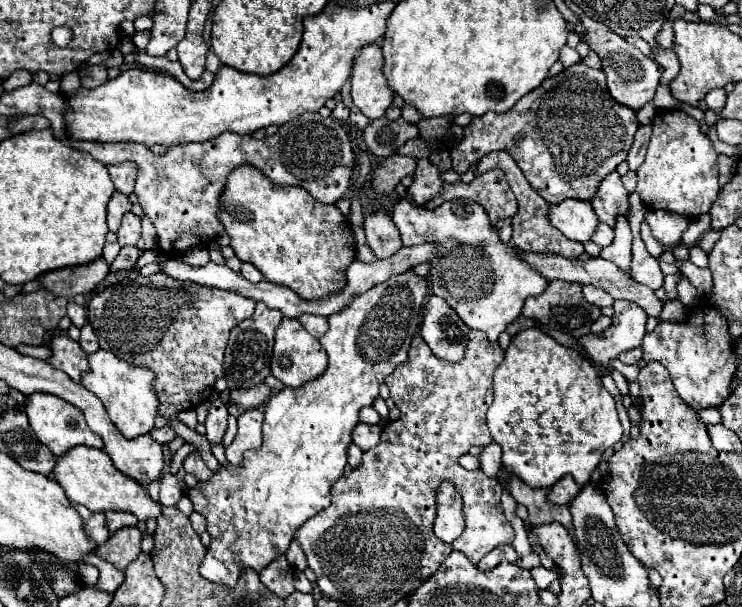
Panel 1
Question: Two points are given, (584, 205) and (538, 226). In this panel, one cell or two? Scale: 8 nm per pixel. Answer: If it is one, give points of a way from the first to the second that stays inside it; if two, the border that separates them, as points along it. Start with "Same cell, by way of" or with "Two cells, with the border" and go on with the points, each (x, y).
Two cells, with the border (551, 205), (548, 216), (549, 221), (562, 234), (564, 234), (566, 238), (569, 238), (570, 240), (576, 242), (581, 242), (584, 245)

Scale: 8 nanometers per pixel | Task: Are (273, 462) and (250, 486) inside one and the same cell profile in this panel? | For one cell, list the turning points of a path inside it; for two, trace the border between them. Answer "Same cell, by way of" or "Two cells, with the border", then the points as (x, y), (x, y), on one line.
Same cell, by way of (251, 481)

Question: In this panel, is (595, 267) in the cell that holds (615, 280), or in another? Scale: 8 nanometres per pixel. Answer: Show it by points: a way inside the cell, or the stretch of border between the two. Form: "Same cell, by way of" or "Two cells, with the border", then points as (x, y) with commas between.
Same cell, by way of (607, 269)

